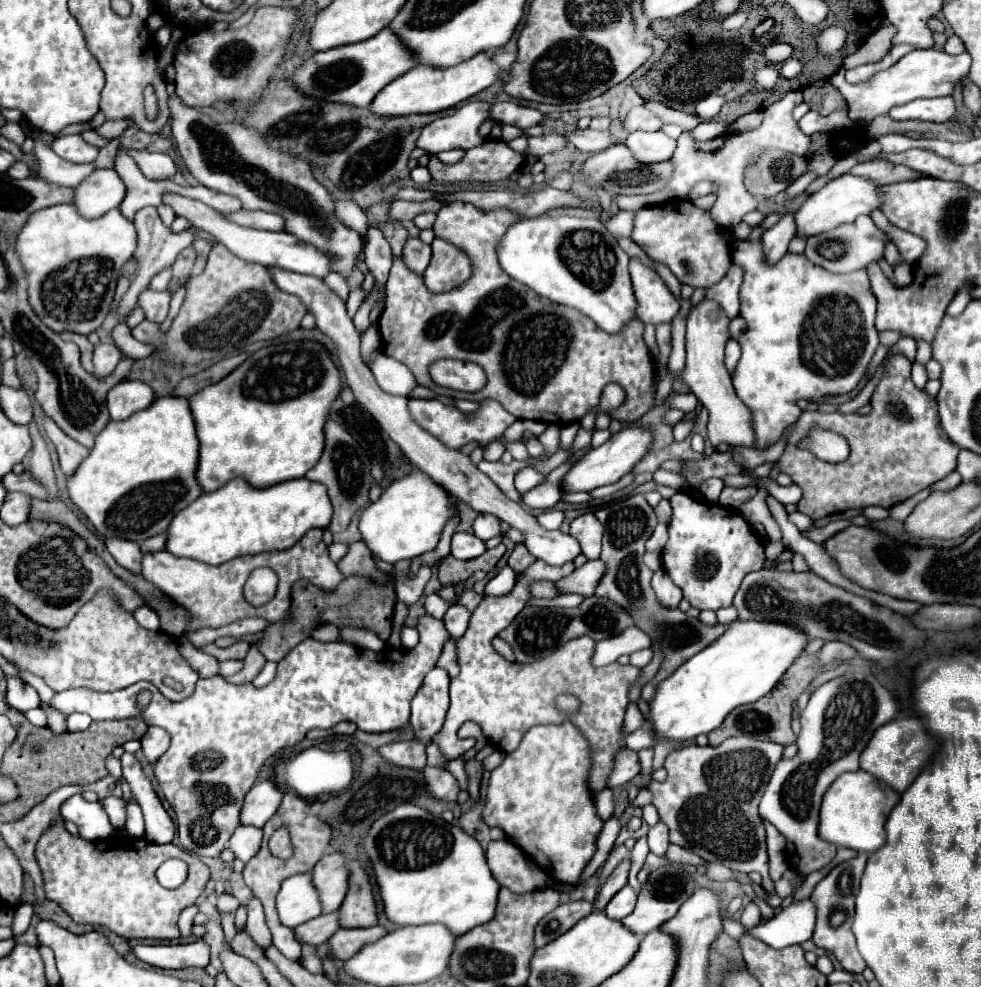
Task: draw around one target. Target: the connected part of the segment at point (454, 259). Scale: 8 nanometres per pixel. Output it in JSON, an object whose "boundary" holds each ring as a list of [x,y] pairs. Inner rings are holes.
{"boundary":[[[434,238],[432,260],[424,272],[424,284],[432,292],[448,292],[462,286],[472,276],[472,262],[458,246]]]}

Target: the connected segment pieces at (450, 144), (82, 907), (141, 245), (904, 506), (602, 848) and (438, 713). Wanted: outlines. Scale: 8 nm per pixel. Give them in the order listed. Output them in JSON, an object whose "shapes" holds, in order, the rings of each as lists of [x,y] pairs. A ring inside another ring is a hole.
{"shapes":[[[[480,100],[466,102],[452,116],[430,122],[418,138],[418,148],[428,150],[430,154],[438,154],[442,150],[468,150],[480,146],[484,142],[480,136],[480,126],[492,120],[490,106],[490,102]]],[[[56,816],[42,832],[36,844],[36,862],[42,870],[46,898],[56,902],[76,924],[100,924],[128,940],[178,938],[180,912],[196,902],[210,880],[210,868],[174,844],[154,844],[120,834],[86,842],[64,828],[62,816]],[[168,858],[180,858],[188,864],[188,878],[176,890],[168,890],[156,880],[158,866]]],[[[146,206],[144,210],[138,210],[138,214],[134,216],[134,224],[136,224],[136,230],[138,230],[138,248],[134,252],[134,258],[138,262],[138,276],[134,278],[134,282],[130,284],[130,290],[126,292],[126,296],[122,298],[120,306],[116,308],[116,314],[124,316],[124,318],[136,306],[138,296],[150,284],[150,278],[156,276],[160,270],[172,266],[174,264],[174,258],[196,240],[196,232],[198,232],[198,228],[194,228],[194,230],[186,230],[182,234],[174,234],[170,228],[166,228],[162,224],[162,220],[160,220],[160,216],[158,216],[158,212],[156,212],[154,206]]],[[[924,488],[922,492],[918,492],[918,494],[914,494],[912,498],[908,498],[908,500],[904,500],[904,502],[900,502],[900,504],[896,504],[896,506],[892,506],[892,510],[890,510],[890,518],[894,518],[894,520],[900,520],[900,522],[904,522],[908,516],[910,516],[910,512],[914,510],[914,506],[918,504],[918,502],[922,502],[926,496],[930,496],[930,488]]],[[[612,816],[612,818],[606,820],[604,830],[600,832],[598,842],[596,842],[596,854],[594,854],[594,858],[590,860],[590,864],[588,864],[586,870],[584,870],[584,876],[582,876],[584,880],[588,880],[588,878],[598,870],[598,868],[604,866],[604,862],[606,862],[610,850],[614,848],[614,842],[616,842],[620,830],[622,830],[622,822],[620,822],[618,816]]],[[[434,668],[426,674],[424,684],[412,698],[412,718],[410,724],[416,732],[416,740],[428,744],[430,738],[442,728],[448,712],[448,684],[450,678],[446,670]]]]}

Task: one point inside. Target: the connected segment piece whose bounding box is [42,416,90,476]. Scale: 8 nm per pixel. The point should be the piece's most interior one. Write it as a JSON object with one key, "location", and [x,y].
{"location":[71,454]}

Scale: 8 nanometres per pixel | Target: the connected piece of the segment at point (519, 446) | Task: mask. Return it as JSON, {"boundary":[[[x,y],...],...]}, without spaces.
{"boundary":[[[502,435],[498,441],[504,444],[506,451],[508,451],[515,460],[529,460],[531,456],[526,450],[525,443],[523,441],[519,442],[508,442],[504,435]]]}

